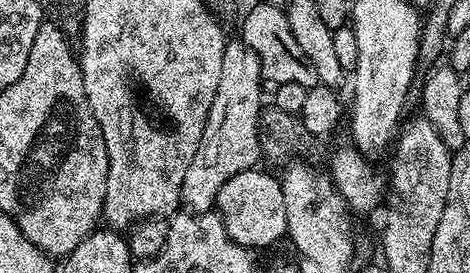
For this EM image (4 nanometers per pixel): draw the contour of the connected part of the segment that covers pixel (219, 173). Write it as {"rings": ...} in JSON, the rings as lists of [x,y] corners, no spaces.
{"rings":[[[229,39],[225,42],[223,51],[223,71],[219,71],[219,87],[215,91],[215,99],[211,103],[211,111],[204,117],[203,139],[199,139],[199,151],[191,159],[191,167],[187,167],[187,175],[183,175],[183,187],[181,188],[181,204],[188,212],[207,213],[217,204],[219,187],[231,179],[231,175],[239,175],[239,171],[247,171],[254,168],[262,160],[261,140],[259,139],[259,119],[263,102],[261,102],[261,64],[240,39]]]}

